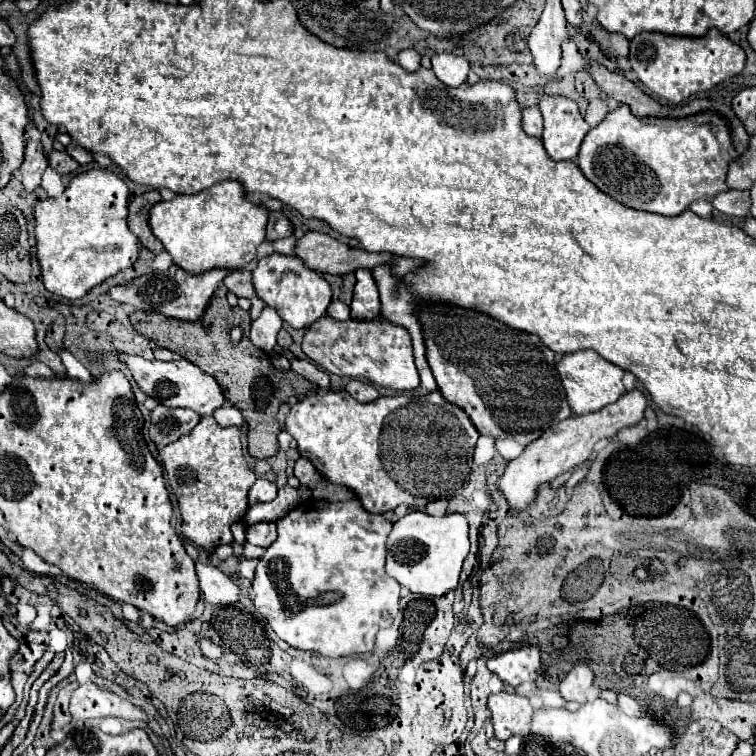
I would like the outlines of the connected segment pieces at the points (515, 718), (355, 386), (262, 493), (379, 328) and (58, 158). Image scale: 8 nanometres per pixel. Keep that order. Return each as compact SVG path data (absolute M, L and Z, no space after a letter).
M500 692L488 698L488 708L492 714L494 736L498 740L530 734L532 706L524 696Z
M350 380L346 384L346 390L358 400L358 402L372 402L376 400L380 394L378 390L370 384L370 382L362 382L362 380Z
M258 478L254 482L254 486L250 488L250 492L248 492L248 504L254 506L258 502L270 502L270 500L274 500L276 498L276 490L278 490L276 484L272 484L272 482L264 480L264 478Z
M324 316L322 320L316 320L314 324L310 324L310 328L306 328L302 350L312 362L336 376L364 378L400 392L408 392L420 386L410 334L406 328L390 324L386 318L338 322L330 316Z
M52 150L48 154L48 162L50 162L50 168L54 168L61 175L74 172L78 168L78 162L74 158L70 158L66 152L58 152L58 150Z

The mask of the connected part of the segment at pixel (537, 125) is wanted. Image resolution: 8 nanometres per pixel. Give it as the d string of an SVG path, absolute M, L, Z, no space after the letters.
M538 106L522 110L522 128L530 136L536 136L536 138L542 136L542 116L538 112Z

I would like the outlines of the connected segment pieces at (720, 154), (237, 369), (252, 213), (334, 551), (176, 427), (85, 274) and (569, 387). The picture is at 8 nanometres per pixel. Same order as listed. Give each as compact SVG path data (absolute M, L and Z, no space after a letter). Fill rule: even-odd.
M620 104L586 134L580 146L578 166L590 182L616 202L662 216L678 216L690 206L690 202L710 202L716 194L728 190L724 180L728 162L734 158L738 158L738 152L732 146L730 128L726 120L714 112L702 112L688 118L636 118L626 104Z
M210 300L206 312L198 322L182 322L182 320L172 320L156 312L132 312L130 322L134 330L148 340L154 340L160 348L168 348L170 352L190 360L196 364L200 370L216 378L220 384L224 398L234 404L244 420L250 424L248 430L248 452L256 460L266 460L272 458L278 452L278 440L276 436L280 434L280 424L278 424L278 408L280 404L288 402L290 396L302 396L310 390L316 390L316 386L296 372L284 372L276 370L266 356L264 350L252 346L248 334L250 334L250 314L244 312L242 308L232 308L226 300ZM240 328L242 330L242 340L232 342L230 340L230 330Z
M220 182L200 194L176 194L172 200L160 200L150 208L148 224L152 234L164 244L172 262L190 274L202 274L212 268L244 270L256 260L256 248L266 238L268 210L244 198L238 182Z
M306 500L284 518L276 520L276 526L278 538L266 548L252 580L254 608L272 630L296 650L316 652L328 658L372 652L378 630L390 628L398 614L400 584L384 572L386 538L392 530L392 522L384 516L366 512L358 500Z
M158 404L152 410L148 434L156 446L166 446L178 440L180 436L190 434L198 422L200 422L200 416L194 410L168 408L164 404Z
M92 168L74 176L62 196L34 206L36 258L48 292L68 300L82 298L88 290L136 262L138 238L126 226L128 196L128 188L118 174Z
M578 350L578 352L572 352L572 354L556 356L556 370L558 370L558 376L562 380L568 406L574 414L596 412L600 408L616 402L626 392L626 388L622 384L624 370L610 364L608 360L604 360L594 350Z

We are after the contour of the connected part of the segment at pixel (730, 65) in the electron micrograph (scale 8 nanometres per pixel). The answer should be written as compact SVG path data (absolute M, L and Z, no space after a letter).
M710 28L704 38L642 32L630 40L628 58L642 84L668 104L680 104L696 92L706 92L722 80L740 74L746 66L744 50L716 28Z

